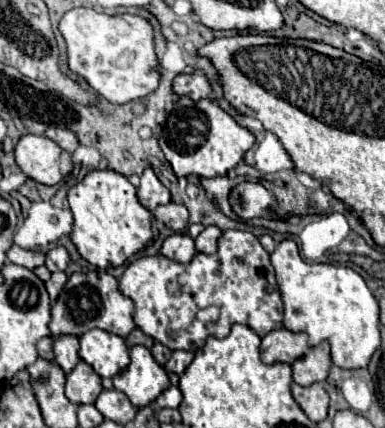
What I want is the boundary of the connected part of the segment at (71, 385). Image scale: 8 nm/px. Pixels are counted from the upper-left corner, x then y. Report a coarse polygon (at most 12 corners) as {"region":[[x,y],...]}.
{"region":[[78,361],[66,375],[66,397],[74,405],[94,403],[100,377]]}

